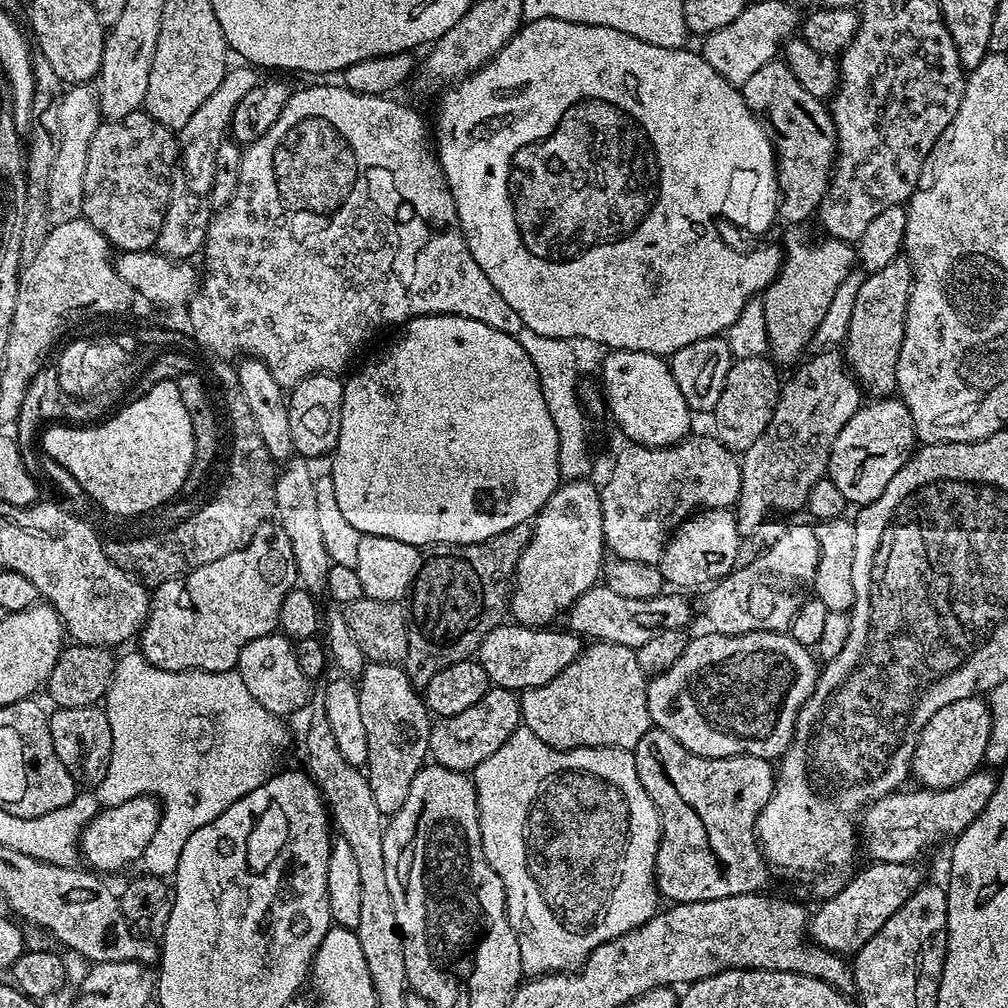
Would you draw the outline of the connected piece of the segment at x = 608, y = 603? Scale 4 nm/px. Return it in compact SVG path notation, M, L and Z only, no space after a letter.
M597 586L586 590L582 598L578 598L566 613L567 631L575 632L581 638L592 642L605 640L618 646L640 648L654 634L662 630L675 628L687 629L692 620L692 608L688 605L687 595L661 594L654 598L625 598L623 594L614 594L614 590Z

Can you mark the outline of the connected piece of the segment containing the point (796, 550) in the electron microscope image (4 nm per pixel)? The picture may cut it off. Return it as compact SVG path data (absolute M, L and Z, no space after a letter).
M789 523L773 547L761 556L751 557L744 562L748 564L741 563L733 568L723 580L715 581L707 589L709 592L704 600L704 616L708 619L707 627L711 631L719 632L721 636L745 636L751 632L787 633L791 629L792 619L812 592L814 574L818 574L818 538L815 527L808 524Z

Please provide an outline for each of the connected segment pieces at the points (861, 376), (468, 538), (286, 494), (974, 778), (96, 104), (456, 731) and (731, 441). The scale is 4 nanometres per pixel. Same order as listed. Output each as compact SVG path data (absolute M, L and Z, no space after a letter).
M897 258L890 266L882 266L882 270L867 273L859 287L849 330L842 343L842 355L865 397L888 398L896 392L898 354L902 350L911 289L912 265L904 258Z
M413 316L399 329L400 337L381 356L364 364L352 377L344 380L342 394L342 426L338 430L336 451L331 453L330 475L334 482L334 494L338 497L338 507L349 520L350 526L365 536L385 536L398 538L417 546L432 544L473 544L502 530L510 530L519 524L527 524L540 508L554 494L561 483L558 468L558 433L546 410L545 399L539 386L538 373L530 362L530 357L510 334L486 326L486 322L474 322L474 318L461 316Z
M293 455L292 459L279 469L274 490L276 499L274 516L282 526L282 530L286 530L286 538L290 538L290 550L294 550L299 587L305 588L312 596L320 598L328 591L327 574L333 562L330 554L326 554L326 546L322 539L314 471L312 472L308 464L311 463L305 457Z
M978 770L970 774L970 778L949 788L916 786L913 792L897 790L873 800L862 812L864 832L868 835L867 859L911 864L919 861L919 856L943 836L959 836L970 822L974 822L974 818L978 818L978 814L982 814L982 810L986 810L986 802L990 802L996 789L997 777L984 771Z
M95 83L73 84L60 98L58 106L58 127L62 129L62 143L58 146L58 155L54 161L54 170L50 170L48 183L48 219L53 225L81 219L84 211L84 183L86 182L86 158L90 158L90 142L94 139L94 130L102 123L100 115L100 93Z
M489 687L488 692L470 710L460 714L437 717L433 723L428 743L429 757L443 768L460 771L474 770L494 750L498 750L514 734L514 730L522 727L520 718L520 698L511 688Z
M767 355L733 359L730 374L726 374L726 386L722 386L722 398L718 398L714 413L715 439L725 444L733 454L742 454L754 446L766 426L770 426L770 418L776 409L782 387L782 376L776 373L775 366Z

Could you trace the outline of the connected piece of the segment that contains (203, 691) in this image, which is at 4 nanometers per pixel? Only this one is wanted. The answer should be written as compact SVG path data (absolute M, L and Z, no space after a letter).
M139 650L128 652L124 657L121 655L117 659L116 669L112 675L108 692L102 701L102 707L108 716L112 731L112 753L110 754L110 766L106 770L106 778L102 778L102 782L95 785L94 795L97 801L104 806L130 802L130 798L139 796L155 796L160 801L162 811L158 830L154 830L154 838L150 838L150 846L146 846L142 861L143 871L150 876L175 877L178 870L178 858L182 858L182 846L186 846L186 838L190 838L190 834L194 834L194 830L202 830L202 826L214 822L214 818L218 818L218 814L225 812L234 802L238 802L246 794L250 794L255 788L265 784L277 767L275 764L276 759L280 756L280 751L288 744L288 732L284 729L285 721L281 717L275 716L270 710L266 710L266 706L262 706L262 702L258 702L258 698L254 698L254 694L250 694L250 690L246 690L246 682L242 682L239 671L171 672L151 664L145 658L144 653Z

